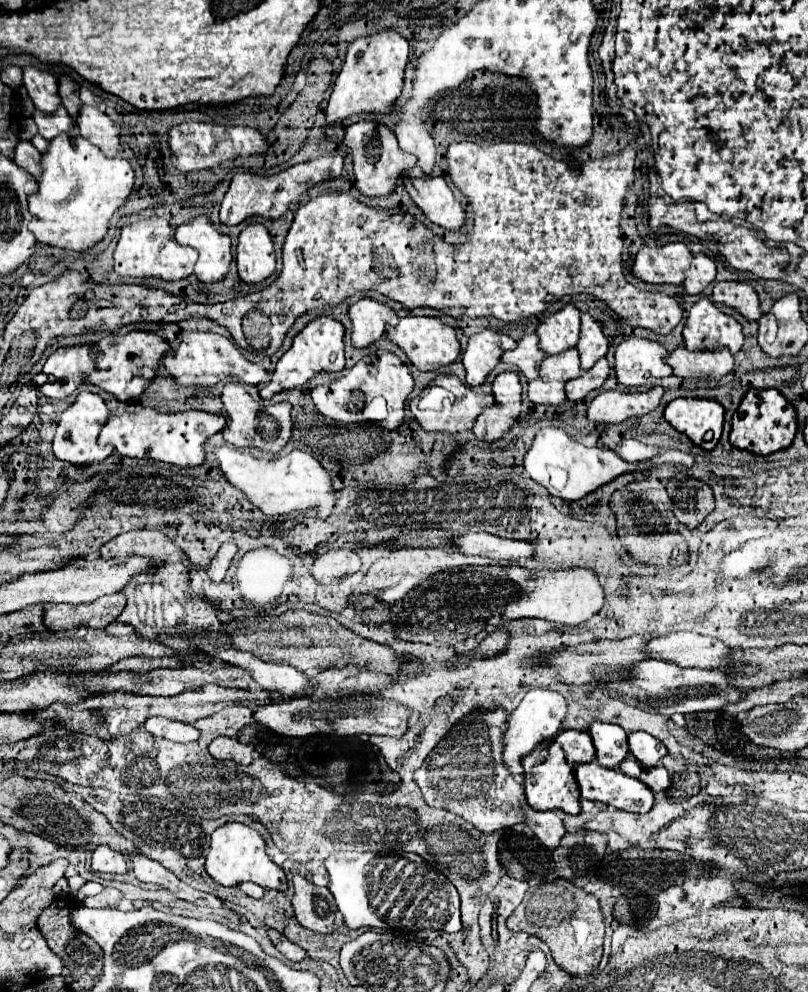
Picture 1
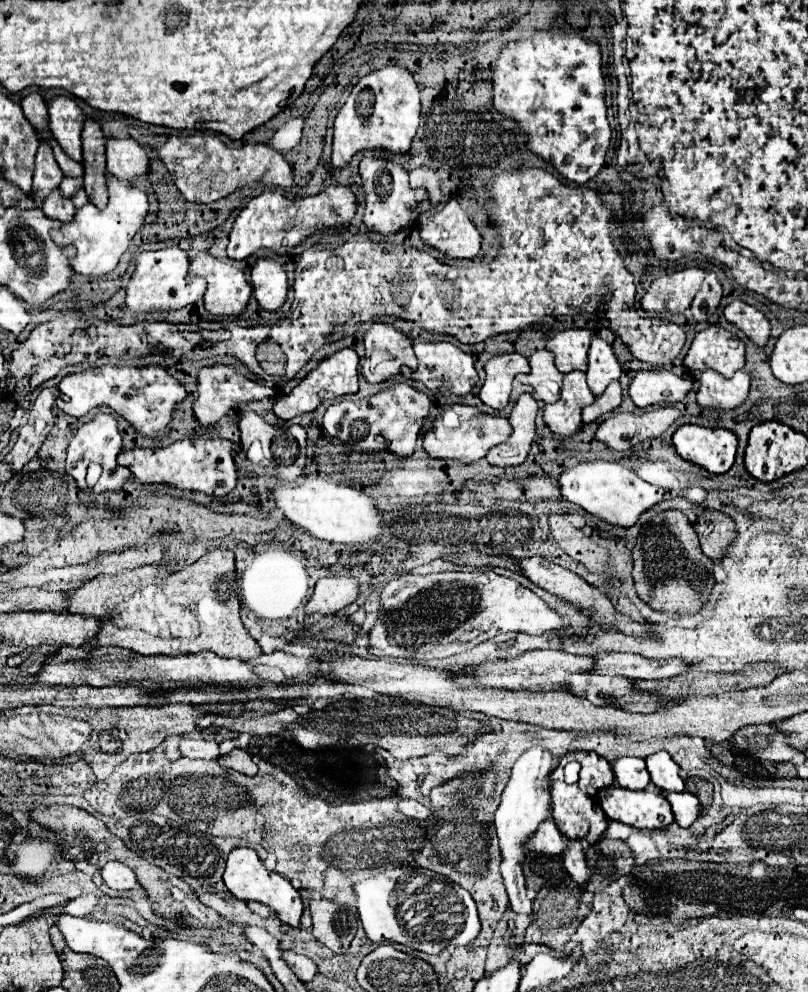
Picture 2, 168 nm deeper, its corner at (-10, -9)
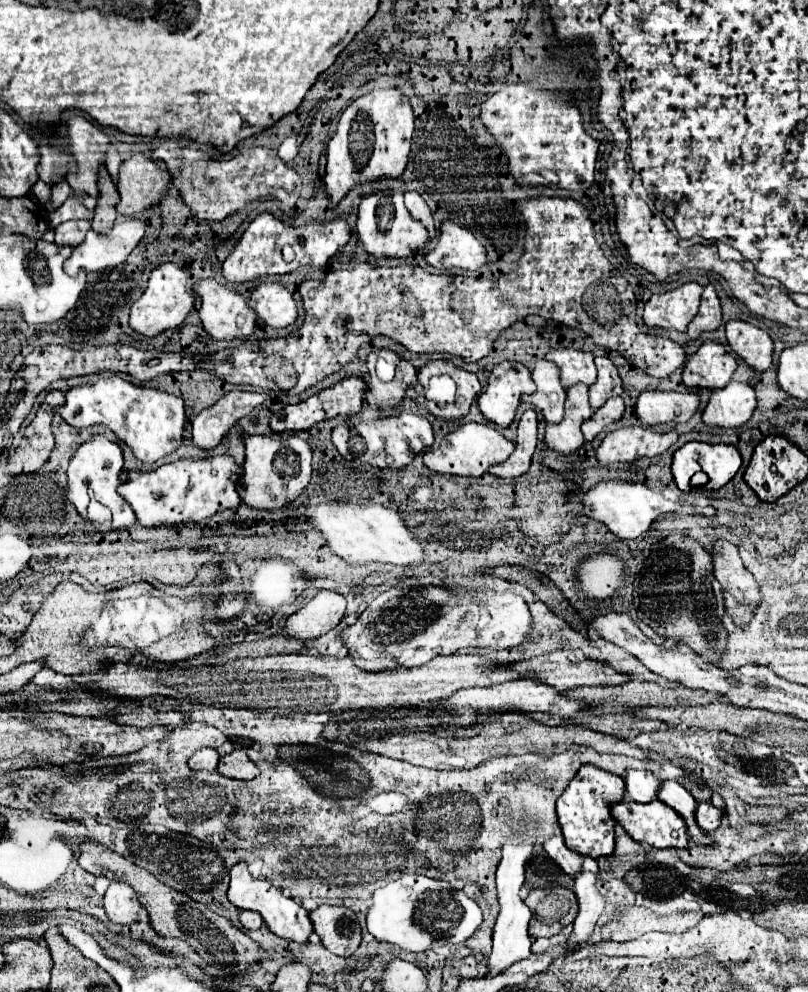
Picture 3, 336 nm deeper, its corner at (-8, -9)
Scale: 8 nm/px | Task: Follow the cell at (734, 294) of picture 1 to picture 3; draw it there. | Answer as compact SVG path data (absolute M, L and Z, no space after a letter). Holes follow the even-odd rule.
M732 320L726 324L726 338L730 348L756 372L766 372L772 366L772 340L770 336L742 320Z

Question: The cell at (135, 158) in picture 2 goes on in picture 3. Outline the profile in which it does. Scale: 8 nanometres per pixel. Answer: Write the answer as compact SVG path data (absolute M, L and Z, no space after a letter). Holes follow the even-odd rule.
M134 154L130 156L126 162L122 162L120 166L120 204L118 204L118 214L126 216L126 218L134 218L138 212L158 206L162 202L164 196L168 196L168 184L172 182L170 174L160 170L156 162L152 162L150 158L146 158L144 154Z

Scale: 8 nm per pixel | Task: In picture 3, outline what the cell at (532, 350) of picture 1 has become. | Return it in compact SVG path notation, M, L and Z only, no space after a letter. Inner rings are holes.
M540 360L532 372L532 380L536 382L538 390L532 396L522 396L522 402L538 408L548 424L560 424L564 418L566 392L560 384L558 366Z

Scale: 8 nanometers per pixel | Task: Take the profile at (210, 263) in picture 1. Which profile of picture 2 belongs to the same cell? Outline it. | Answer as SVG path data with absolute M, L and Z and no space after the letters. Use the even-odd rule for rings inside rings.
M198 252L190 260L192 274L206 278L208 288L204 294L204 306L210 314L236 316L244 310L252 286L248 284L244 270L234 268L232 262L224 262L208 252Z

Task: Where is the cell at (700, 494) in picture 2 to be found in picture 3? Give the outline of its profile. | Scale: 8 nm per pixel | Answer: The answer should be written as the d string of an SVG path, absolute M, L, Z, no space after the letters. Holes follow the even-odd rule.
M618 480L600 482L590 492L586 492L584 494L584 510L586 510L586 516L596 518L602 524L606 524L608 530L622 540L632 540L632 538L642 536L644 532L648 532L652 528L652 524L656 520L662 520L666 514L688 514L688 516L692 516L692 514L714 516L716 514L716 510L712 506L706 506L706 508L680 506L678 502L666 500L660 492L654 492L644 484L628 484L628 482L618 482Z

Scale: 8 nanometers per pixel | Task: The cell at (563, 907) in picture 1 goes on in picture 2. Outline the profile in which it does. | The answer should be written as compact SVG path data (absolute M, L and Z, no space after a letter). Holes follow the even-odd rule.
M542 888L534 900L534 912L532 912L532 922L526 928L524 940L528 944L544 944L552 950L564 950L572 934L578 930L582 920L592 912L592 906L584 902L580 888L564 890L558 892L554 888Z

